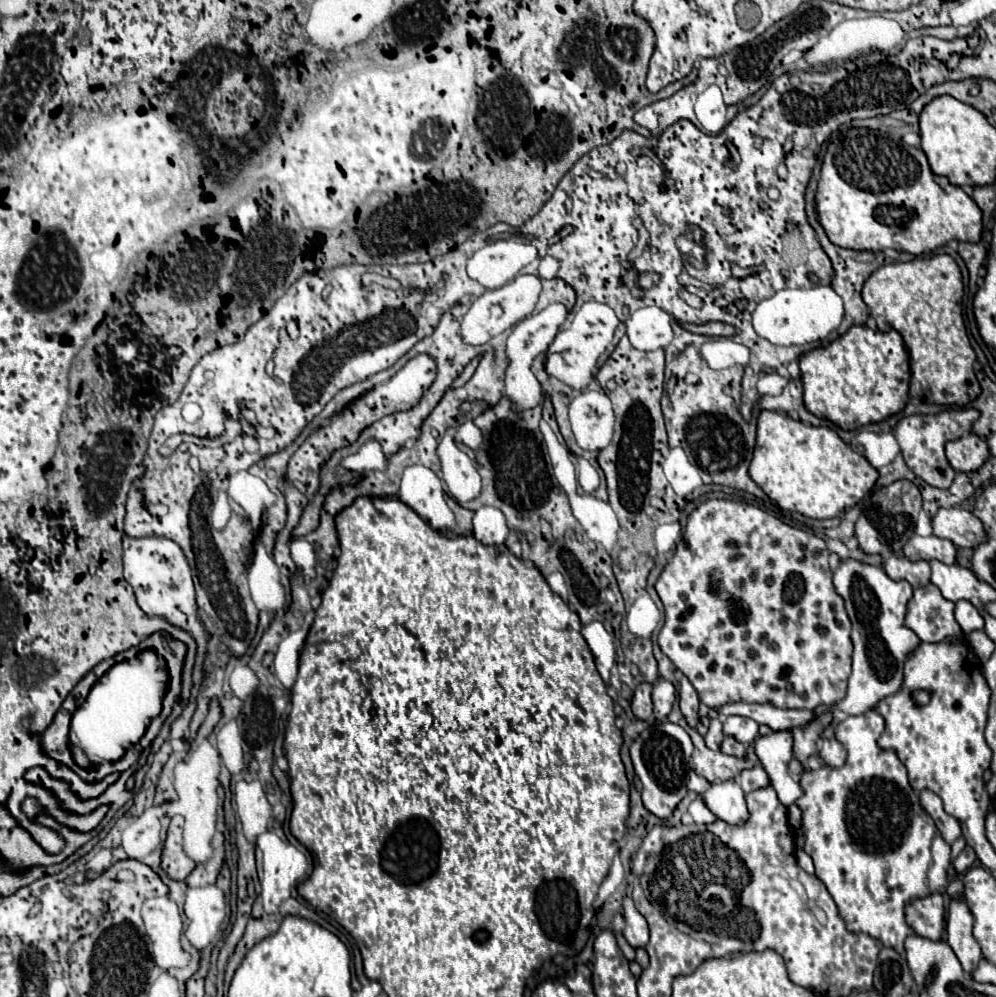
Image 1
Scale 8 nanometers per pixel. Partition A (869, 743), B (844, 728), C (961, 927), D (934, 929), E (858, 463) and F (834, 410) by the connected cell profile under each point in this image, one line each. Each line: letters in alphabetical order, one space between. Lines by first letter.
A B
C
D
E
F

